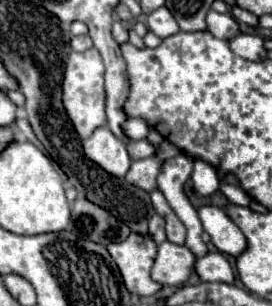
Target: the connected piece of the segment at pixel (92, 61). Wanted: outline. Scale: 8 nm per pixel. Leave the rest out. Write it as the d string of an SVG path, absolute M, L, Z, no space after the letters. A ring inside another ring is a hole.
M92 47L86 53L76 53L72 51L68 55L68 63L64 69L64 81L62 81L62 103L64 109L78 131L82 139L90 137L94 129L104 127L108 123L106 113L104 113L104 101L106 101L106 91L104 91L104 63L100 59L100 53Z

